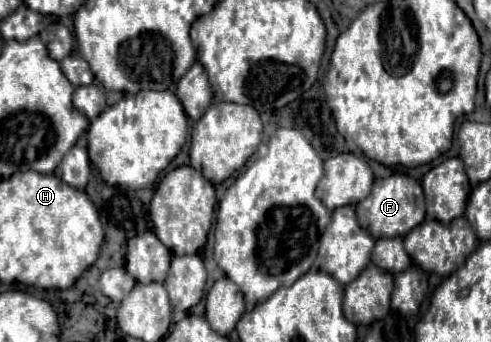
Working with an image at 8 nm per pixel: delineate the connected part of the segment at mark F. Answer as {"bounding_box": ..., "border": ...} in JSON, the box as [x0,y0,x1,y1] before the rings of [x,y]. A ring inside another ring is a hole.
{"bounding_box":[356,175,424,239],"border":[[[390,175],[386,179],[376,179],[372,193],[356,205],[358,223],[374,239],[382,237],[404,237],[410,229],[424,221],[424,193],[422,185],[410,175]]]}

